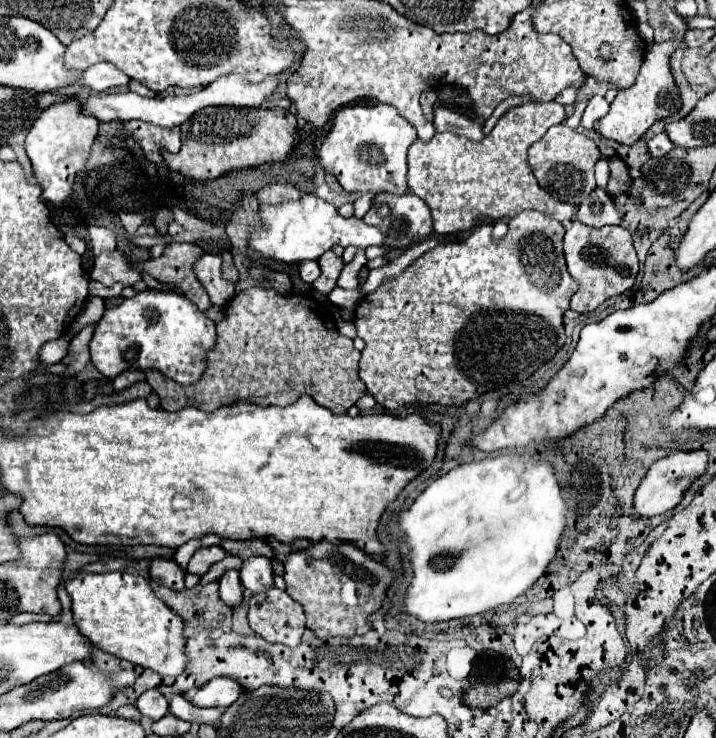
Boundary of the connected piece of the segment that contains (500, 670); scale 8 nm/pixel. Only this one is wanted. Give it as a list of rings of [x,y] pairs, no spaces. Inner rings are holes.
[[[484,651],[474,663],[464,703],[472,709],[488,709],[504,697],[514,695],[518,685],[520,673],[516,665],[494,651]]]

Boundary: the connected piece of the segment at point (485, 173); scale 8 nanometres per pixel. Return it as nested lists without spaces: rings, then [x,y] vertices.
[[[556,101],[526,103],[503,115],[480,143],[452,133],[436,133],[428,143],[418,139],[408,151],[408,187],[430,207],[434,231],[440,235],[468,231],[480,221],[514,217],[526,209],[536,209],[556,221],[568,221],[574,205],[560,203],[544,193],[526,159],[528,147],[564,119],[566,111]]]

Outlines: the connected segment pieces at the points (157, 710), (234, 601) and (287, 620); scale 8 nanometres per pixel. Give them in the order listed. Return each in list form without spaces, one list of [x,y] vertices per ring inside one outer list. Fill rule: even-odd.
[[[144,691],[138,697],[136,705],[138,705],[140,713],[146,715],[146,717],[150,717],[152,721],[158,721],[158,719],[162,719],[168,713],[168,701],[158,691]]]
[[[226,571],[220,577],[220,597],[224,603],[228,603],[228,607],[238,607],[242,603],[242,583],[240,583],[240,575],[236,571]]]
[[[276,587],[250,599],[250,627],[270,643],[298,647],[302,643],[304,609],[286,591]]]

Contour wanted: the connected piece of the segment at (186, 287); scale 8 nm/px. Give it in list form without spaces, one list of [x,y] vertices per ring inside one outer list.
[[[168,243],[164,253],[158,259],[148,259],[146,263],[138,263],[136,269],[146,269],[160,283],[178,285],[184,295],[200,309],[206,311],[212,306],[206,289],[198,281],[194,273],[194,263],[204,255],[204,251],[196,243]]]

